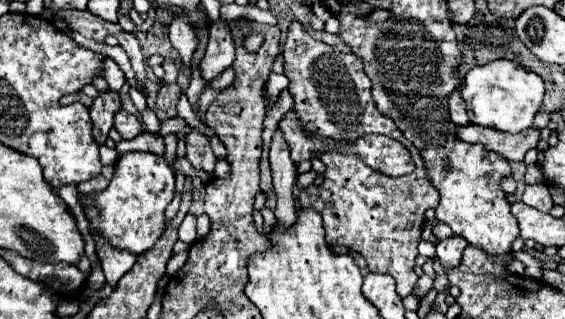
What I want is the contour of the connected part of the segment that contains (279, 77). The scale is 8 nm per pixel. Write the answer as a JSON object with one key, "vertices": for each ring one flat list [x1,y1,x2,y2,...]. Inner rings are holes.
{"vertices":[[271,74,269,80,267,80,267,92,269,92,271,100,275,102,277,96,279,96,279,92,285,90,287,86,289,86,289,78,285,74]]}

